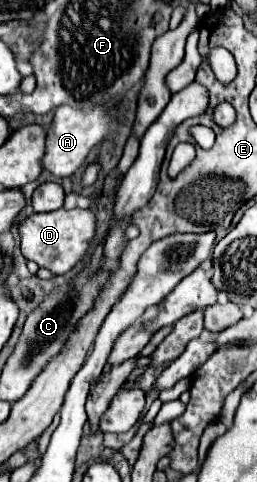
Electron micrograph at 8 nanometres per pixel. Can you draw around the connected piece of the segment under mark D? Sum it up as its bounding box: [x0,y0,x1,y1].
[18,209,96,275]

